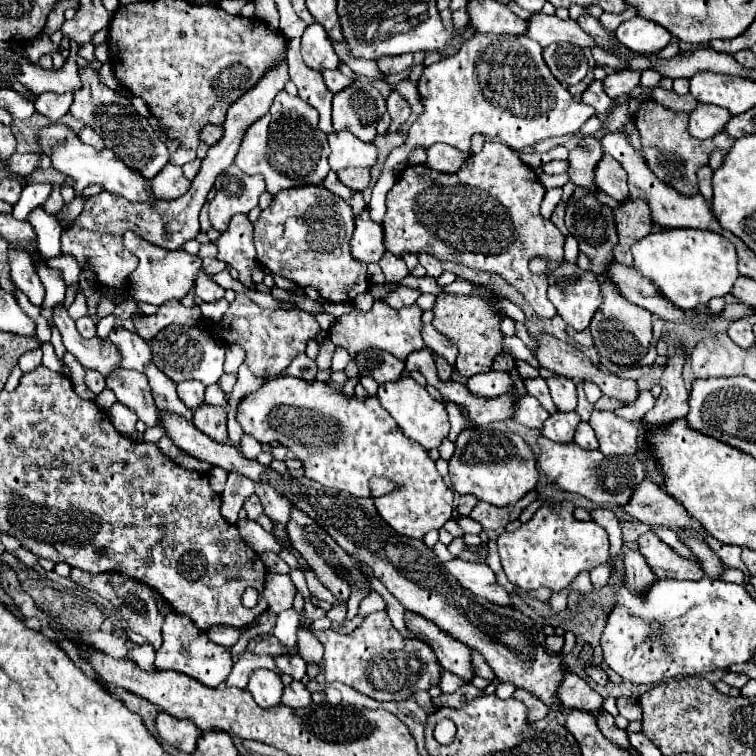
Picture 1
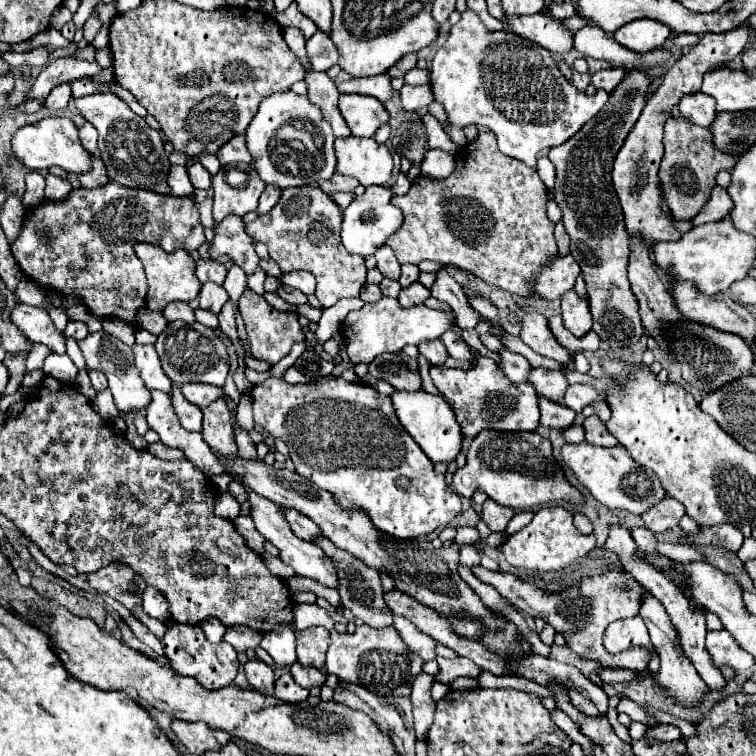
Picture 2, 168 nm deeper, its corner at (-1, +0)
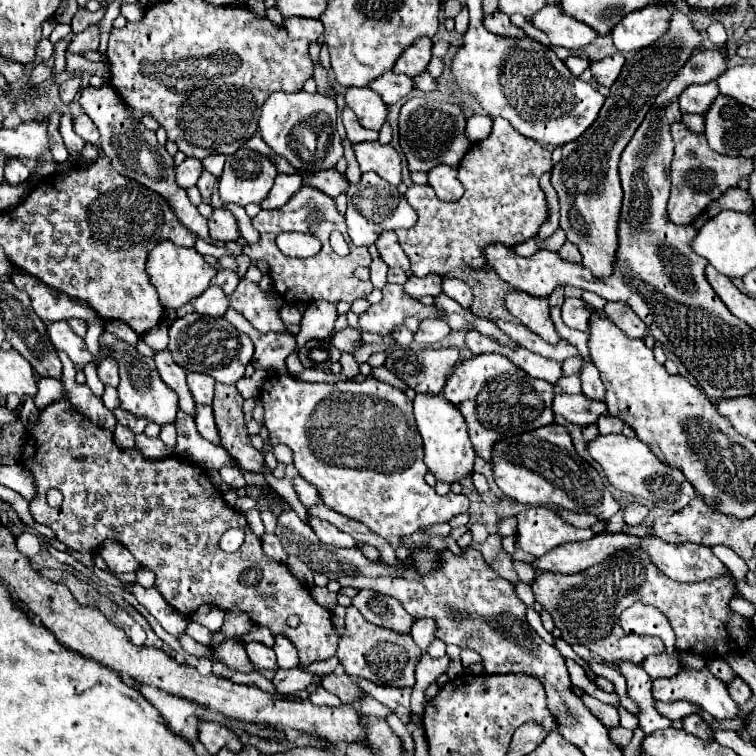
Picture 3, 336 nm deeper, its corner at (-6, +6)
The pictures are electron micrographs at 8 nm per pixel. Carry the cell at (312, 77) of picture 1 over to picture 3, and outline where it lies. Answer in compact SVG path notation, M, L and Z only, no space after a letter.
M344 108L342 122L344 122L344 128L346 128L346 136L348 136L348 140L352 144L360 144L360 142L368 142L368 140L378 140L378 132L362 128L360 122L356 120L356 114L350 108Z

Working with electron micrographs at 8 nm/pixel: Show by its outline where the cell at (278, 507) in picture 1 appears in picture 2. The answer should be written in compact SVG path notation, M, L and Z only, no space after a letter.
M283 508L283 514L285 514L285 518L287 518L287 522L297 538L309 542L319 534L319 528L315 526L315 522L311 522L307 516L299 514L299 510L285 510Z

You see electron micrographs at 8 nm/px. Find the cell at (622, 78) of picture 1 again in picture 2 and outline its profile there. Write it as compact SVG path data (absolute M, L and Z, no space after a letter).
M609 68L609 70L601 70L601 72L595 72L593 74L593 86L595 88L601 88L601 90L607 90L607 92L613 92L625 78L625 70L619 70L619 68Z

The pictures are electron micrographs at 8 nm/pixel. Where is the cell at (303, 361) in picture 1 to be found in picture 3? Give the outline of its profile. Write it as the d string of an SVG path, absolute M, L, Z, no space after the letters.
M308 340L308 342L298 350L298 360L300 360L306 368L328 370L334 362L340 360L340 350L334 348L328 340Z

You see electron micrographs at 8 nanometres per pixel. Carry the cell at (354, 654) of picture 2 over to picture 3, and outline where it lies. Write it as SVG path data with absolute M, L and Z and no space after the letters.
M352 606L346 608L346 632L338 642L336 658L340 660L348 676L366 678L380 686L412 686L414 666L416 666L416 660L420 660L420 656L422 652L414 644L410 634L398 634L392 630L380 628L364 620L364 616L356 612L356 608Z

